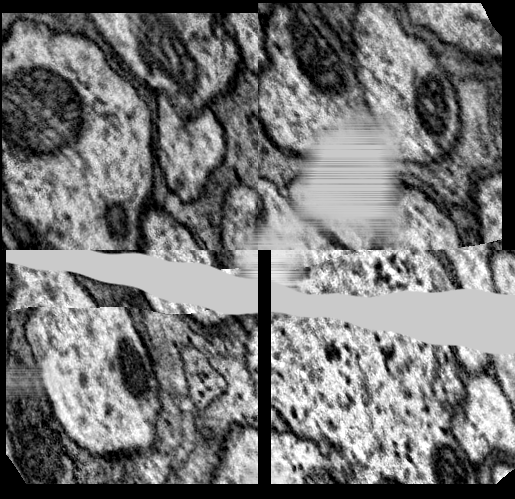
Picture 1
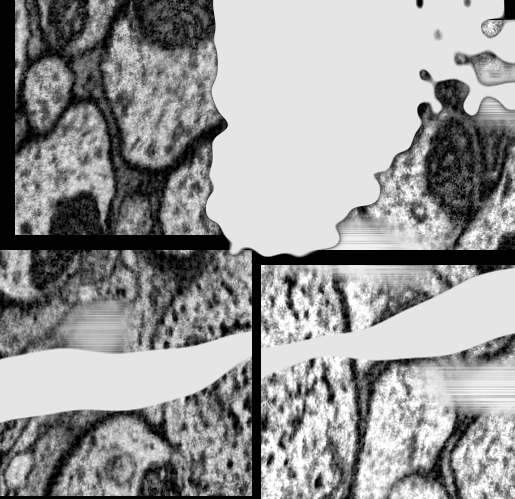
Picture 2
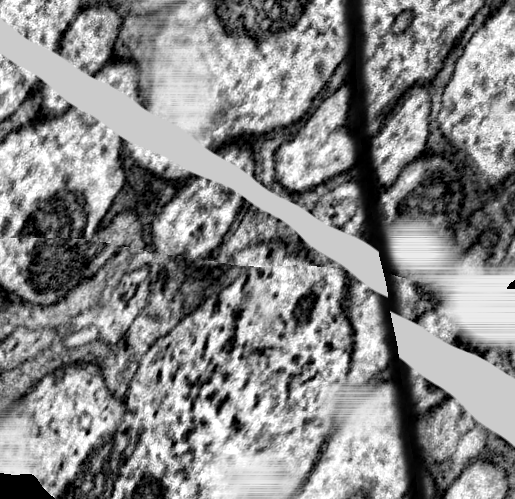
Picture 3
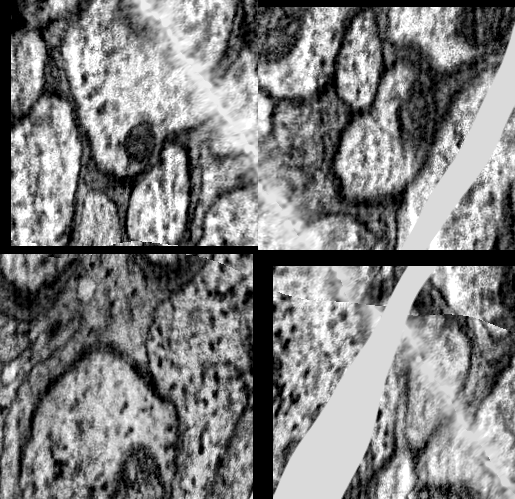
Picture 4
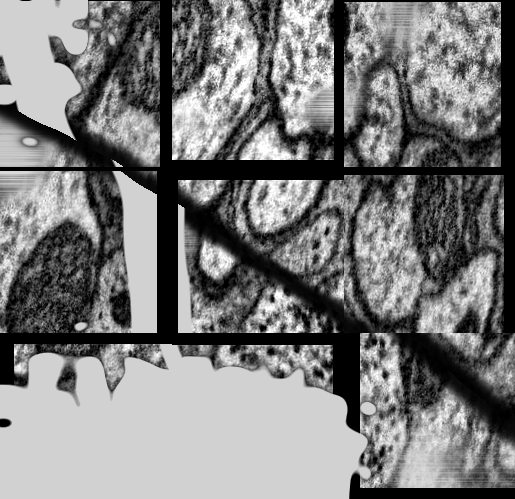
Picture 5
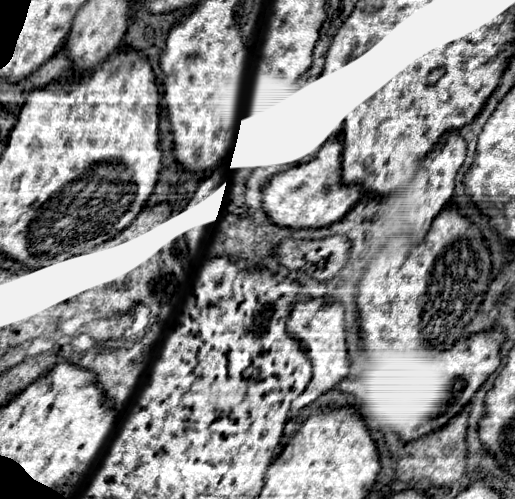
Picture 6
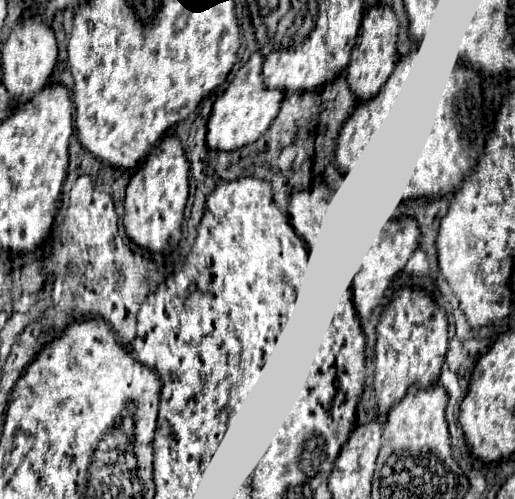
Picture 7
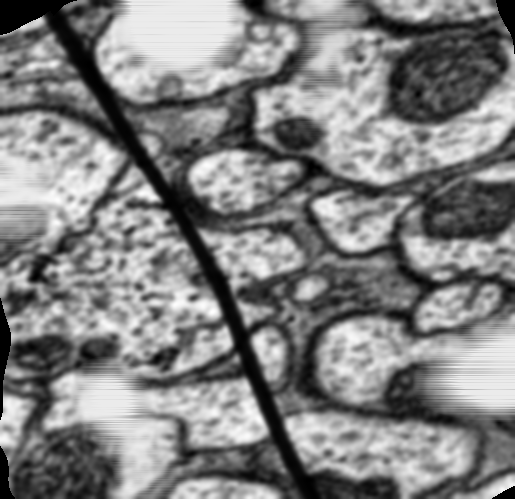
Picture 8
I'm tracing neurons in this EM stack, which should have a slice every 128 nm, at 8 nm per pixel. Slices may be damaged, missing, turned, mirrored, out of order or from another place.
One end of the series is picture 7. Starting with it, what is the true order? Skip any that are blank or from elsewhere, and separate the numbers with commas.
7, 4, 8, 1, 2, 3, 6, 5

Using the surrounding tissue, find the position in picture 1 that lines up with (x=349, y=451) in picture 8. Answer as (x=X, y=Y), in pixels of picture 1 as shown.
(x=391, y=95)

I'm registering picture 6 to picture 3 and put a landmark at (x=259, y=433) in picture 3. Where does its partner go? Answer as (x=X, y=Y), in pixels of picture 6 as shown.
(x=220, y=433)

